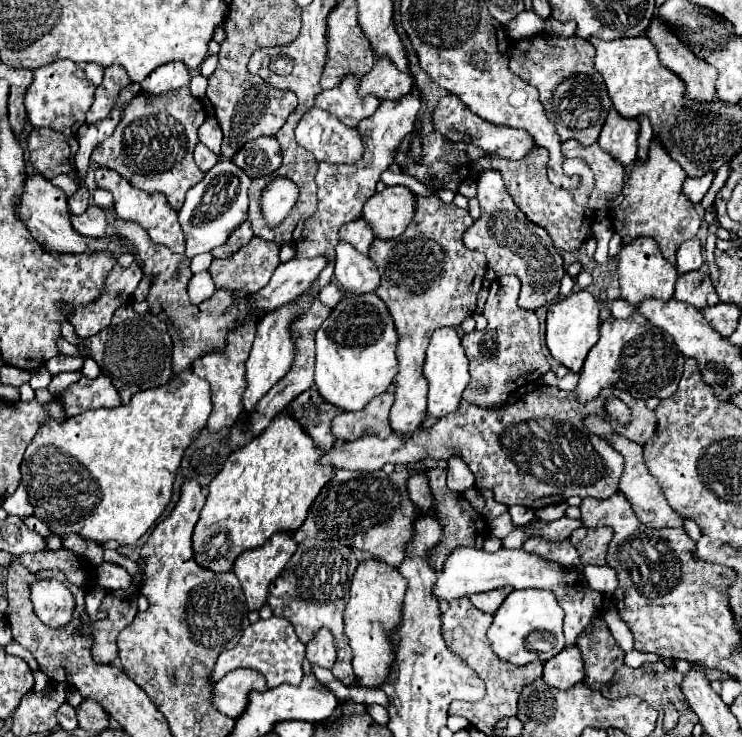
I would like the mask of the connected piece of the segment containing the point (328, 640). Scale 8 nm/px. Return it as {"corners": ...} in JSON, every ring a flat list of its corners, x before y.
{"corners":[[321,629,313,641,307,643,307,659,319,667,325,667,325,669,331,669,333,663,335,663,335,657,337,657,337,651,335,651,335,645,333,645,333,635,329,629]]}

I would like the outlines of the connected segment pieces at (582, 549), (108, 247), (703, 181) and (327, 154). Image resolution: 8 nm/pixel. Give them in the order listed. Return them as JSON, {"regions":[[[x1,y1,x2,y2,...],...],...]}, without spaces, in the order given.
{"regions":[[[581,527,571,533,571,543,577,549,583,565,607,565,605,557,611,537,611,527]],[[27,175,25,181,25,193,21,197,21,203,17,207,19,217,27,225,29,233,53,255,65,255,65,253,111,253,115,259,119,259,127,247,123,245,121,237,109,235,109,237,83,237,73,231,71,219,69,219,69,209,67,209,67,197,65,193,55,187,49,179,41,175]],[[709,173,709,175,699,177,699,179,691,179,691,177,685,179,685,183,683,183,683,193,691,199,691,203,695,203,695,205,701,203,703,195,705,195,707,189,711,187,713,177,715,177,715,173]],[[309,109,303,119,299,121,297,129,295,129,295,139,301,147,305,147,307,151,311,151,315,155,317,161,325,161,325,163,357,163,363,155,363,141,361,141,361,135,355,127,347,127,343,125,335,115,323,111,323,109]]]}

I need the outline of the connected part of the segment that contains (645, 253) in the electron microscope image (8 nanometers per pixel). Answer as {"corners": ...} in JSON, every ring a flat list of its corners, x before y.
{"corners":[[639,237,629,245,623,245,619,255,619,285,621,285,621,297,637,307,637,303,643,303,645,299,661,299,669,301,675,291,677,281,677,269,663,259,657,243,649,237]]}

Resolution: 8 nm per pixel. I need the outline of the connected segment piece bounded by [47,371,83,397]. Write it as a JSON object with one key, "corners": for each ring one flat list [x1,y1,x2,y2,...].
{"corners":[[77,371,77,373,61,373,61,375,53,377,53,381,49,383,47,389,49,389,49,393,51,393,53,397,57,397,57,395,63,393,71,383,77,383,81,377,83,377,81,371]]}

